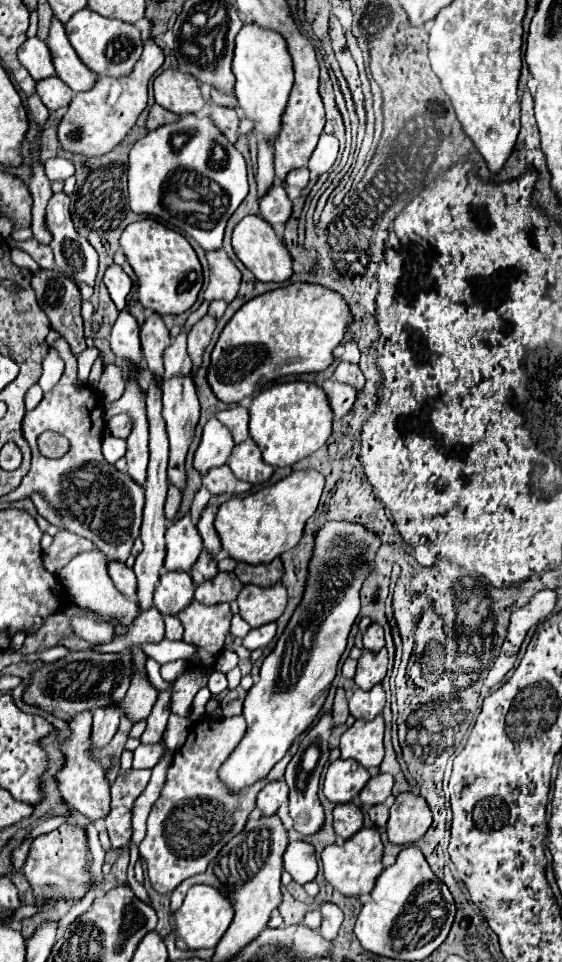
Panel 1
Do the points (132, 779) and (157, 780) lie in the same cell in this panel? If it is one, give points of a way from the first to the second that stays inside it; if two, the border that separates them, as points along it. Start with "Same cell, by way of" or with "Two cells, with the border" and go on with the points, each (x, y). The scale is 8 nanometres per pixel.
Two cells, with the border (131, 841), (134, 805), (137, 798), (145, 791), (152, 774), (152, 769)

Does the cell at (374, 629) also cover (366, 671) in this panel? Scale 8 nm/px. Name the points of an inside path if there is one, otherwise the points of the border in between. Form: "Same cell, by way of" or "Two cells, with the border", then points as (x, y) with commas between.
Two cells, with the border (364, 649), (369, 650), (369, 652), (377, 653), (385, 647)

